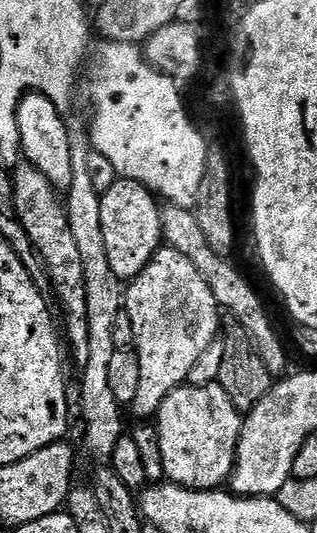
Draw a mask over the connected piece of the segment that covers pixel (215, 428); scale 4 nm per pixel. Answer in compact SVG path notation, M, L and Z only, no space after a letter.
M219 382L206 386L181 386L175 388L160 403L160 410L154 417L154 427L158 430L158 442L162 442L162 466L169 481L183 488L216 490L229 483L232 467L236 465L236 447L240 437L242 414L230 402L230 394L222 390Z

